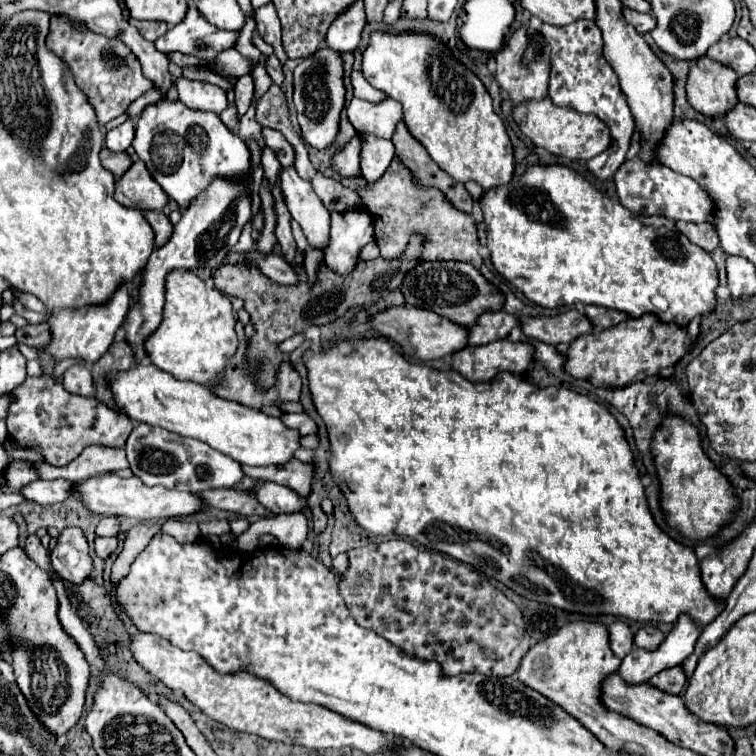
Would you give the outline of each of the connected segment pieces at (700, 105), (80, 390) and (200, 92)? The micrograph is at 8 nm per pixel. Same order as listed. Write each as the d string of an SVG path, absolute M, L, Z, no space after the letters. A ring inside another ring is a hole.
M707 56L693 62L687 78L687 100L689 104L709 116L725 116L739 100L735 92L737 74Z
M85 364L71 366L63 372L63 388L73 394L81 396L93 396L93 376L91 370L85 368Z
M185 76L175 80L175 86L179 90L179 100L195 110L211 110L219 114L227 108L227 96L225 90L207 82L189 80Z

